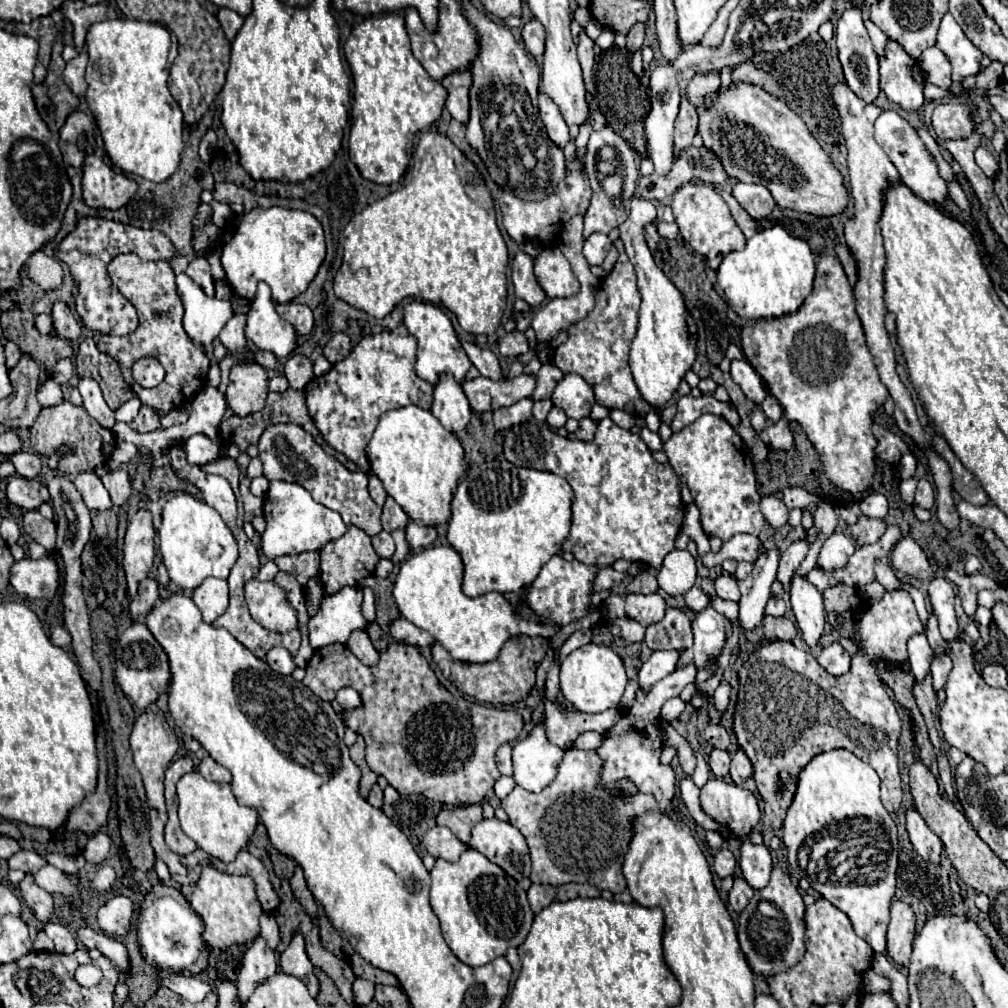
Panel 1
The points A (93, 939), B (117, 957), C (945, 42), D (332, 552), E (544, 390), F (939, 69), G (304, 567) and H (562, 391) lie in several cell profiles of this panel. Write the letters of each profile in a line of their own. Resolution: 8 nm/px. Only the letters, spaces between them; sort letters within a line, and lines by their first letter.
A B
C
D
E
F
G
H

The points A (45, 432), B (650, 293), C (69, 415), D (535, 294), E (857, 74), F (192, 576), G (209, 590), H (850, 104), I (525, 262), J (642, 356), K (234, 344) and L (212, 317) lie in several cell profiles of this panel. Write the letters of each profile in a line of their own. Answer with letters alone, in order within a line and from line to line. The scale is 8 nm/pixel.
A C
B J
D I
E
F
G
H
K
L

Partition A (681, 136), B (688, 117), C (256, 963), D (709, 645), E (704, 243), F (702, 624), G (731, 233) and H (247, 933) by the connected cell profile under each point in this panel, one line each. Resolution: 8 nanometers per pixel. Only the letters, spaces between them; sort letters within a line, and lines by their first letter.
A B
C
D F
E G
H

